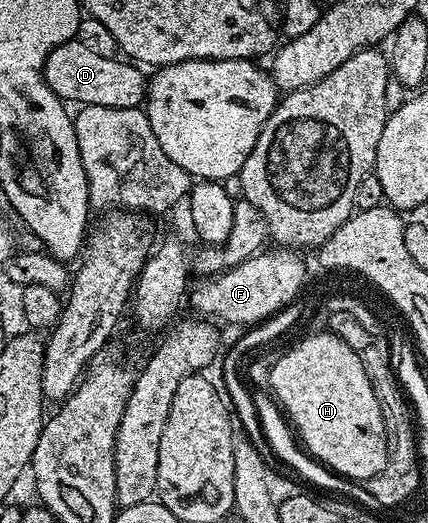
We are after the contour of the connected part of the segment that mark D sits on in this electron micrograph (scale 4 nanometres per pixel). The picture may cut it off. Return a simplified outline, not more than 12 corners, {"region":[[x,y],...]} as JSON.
{"region":[[73,38],[45,82],[78,106],[138,108],[148,78]]}

